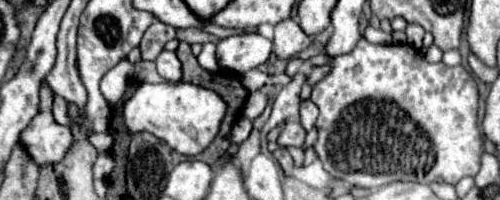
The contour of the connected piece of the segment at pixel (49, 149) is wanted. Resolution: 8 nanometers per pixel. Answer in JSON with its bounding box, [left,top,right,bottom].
[20,82,72,164]

